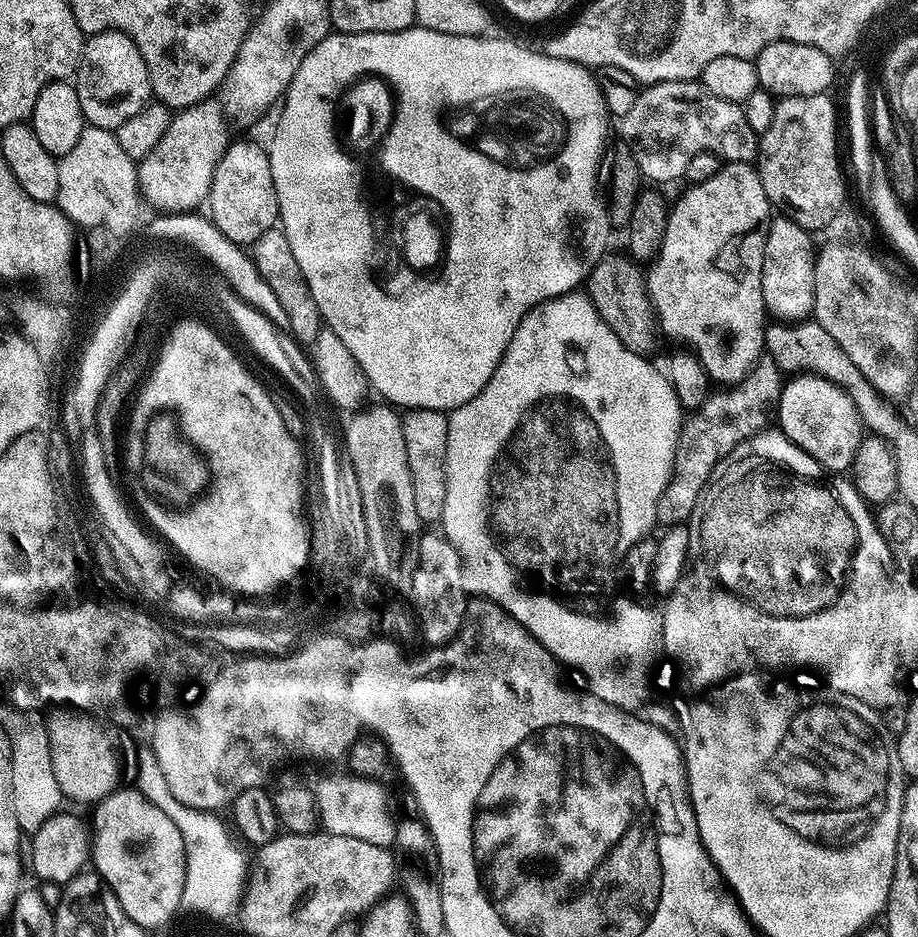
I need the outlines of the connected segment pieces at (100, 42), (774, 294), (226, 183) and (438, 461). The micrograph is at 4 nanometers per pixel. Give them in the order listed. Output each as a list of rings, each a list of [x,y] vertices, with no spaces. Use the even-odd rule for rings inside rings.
[[[97,32],[85,39],[80,67],[74,73],[74,83],[78,102],[82,102],[84,119],[94,128],[114,130],[122,126],[122,122],[126,122],[126,118],[134,118],[134,114],[138,114],[138,110],[142,110],[152,96],[152,83],[148,77],[146,62],[142,54],[138,54],[138,46],[134,46],[132,39],[121,32]]]
[[[780,214],[768,225],[762,262],[762,298],[764,307],[773,317],[784,322],[799,322],[812,316],[814,306],[814,266],[817,249],[812,248],[813,233],[798,222]]]
[[[240,140],[229,143],[212,175],[214,193],[209,193],[207,203],[212,204],[210,219],[226,238],[239,246],[250,246],[266,230],[277,227],[280,207],[274,190],[274,174],[270,174],[268,149],[262,143]]]
[[[413,408],[402,416],[404,425],[402,434],[406,438],[406,462],[410,462],[410,482],[414,482],[414,510],[418,510],[421,522],[439,521],[444,515],[446,506],[446,434],[448,418],[438,408]]]

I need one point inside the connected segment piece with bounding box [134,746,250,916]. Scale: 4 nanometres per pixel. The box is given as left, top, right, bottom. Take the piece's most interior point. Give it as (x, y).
(214, 884)

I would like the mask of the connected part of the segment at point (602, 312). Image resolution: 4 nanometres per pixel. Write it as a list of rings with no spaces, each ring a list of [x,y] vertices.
[[[609,251],[592,267],[586,281],[586,295],[598,310],[602,322],[618,334],[618,342],[641,354],[651,353],[652,342],[658,337],[658,324],[654,319],[652,301],[648,298],[646,272],[631,255],[619,256]]]

